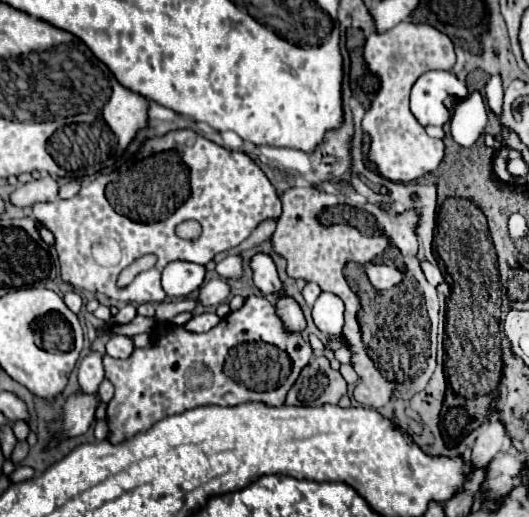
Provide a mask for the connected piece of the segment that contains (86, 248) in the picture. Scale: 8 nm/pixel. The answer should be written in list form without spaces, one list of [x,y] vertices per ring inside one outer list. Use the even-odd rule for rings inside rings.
[[[190,129],[172,131],[164,137],[147,141],[156,153],[182,151],[182,159],[186,159],[186,167],[190,167],[190,199],[186,199],[186,203],[182,203],[182,207],[178,207],[170,219],[162,219],[158,223],[130,223],[126,215],[118,215],[104,195],[104,189],[115,179],[116,171],[101,174],[98,179],[86,183],[72,199],[36,203],[32,209],[34,217],[52,231],[62,279],[74,289],[102,293],[110,299],[136,305],[160,303],[164,301],[164,295],[160,295],[160,273],[168,263],[192,261],[206,265],[216,253],[240,245],[262,221],[278,219],[282,213],[274,187],[248,155],[240,151],[228,151]],[[184,219],[196,219],[202,225],[200,239],[184,241],[172,233],[174,227]],[[148,253],[158,257],[156,265],[136,275],[126,289],[116,289],[120,271]]]

